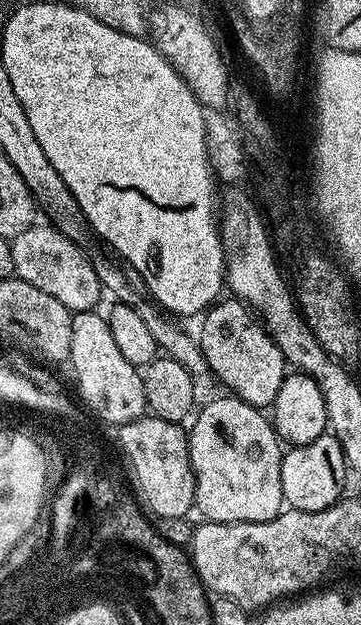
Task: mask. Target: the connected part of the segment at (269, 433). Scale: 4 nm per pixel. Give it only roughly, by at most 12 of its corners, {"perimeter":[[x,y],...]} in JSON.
{"perimeter":[[222,395],[187,429],[205,521],[283,511],[283,445],[256,405]]}

